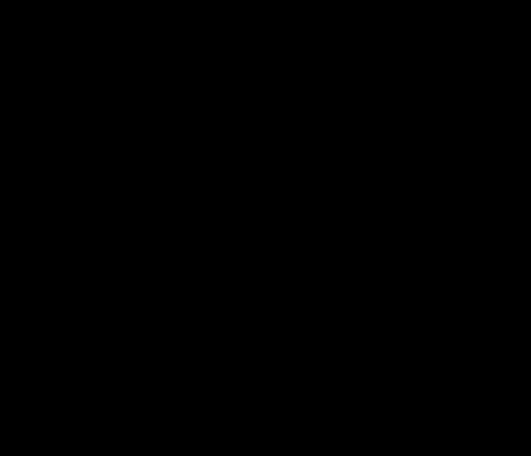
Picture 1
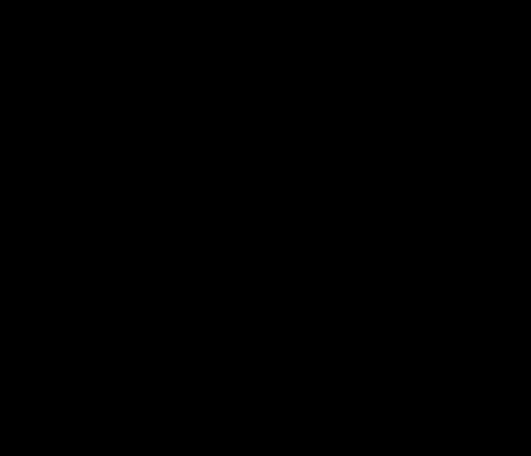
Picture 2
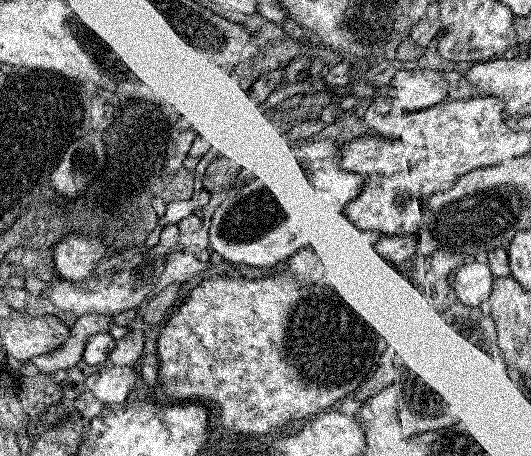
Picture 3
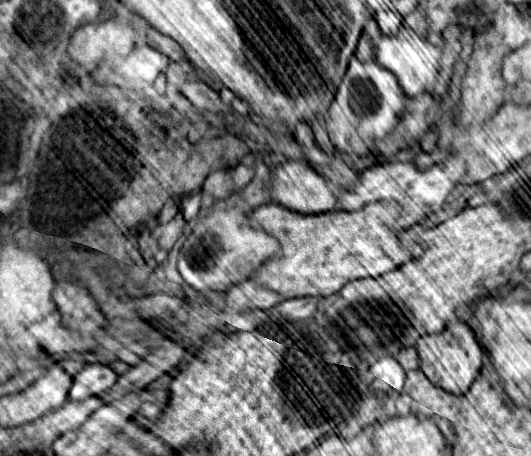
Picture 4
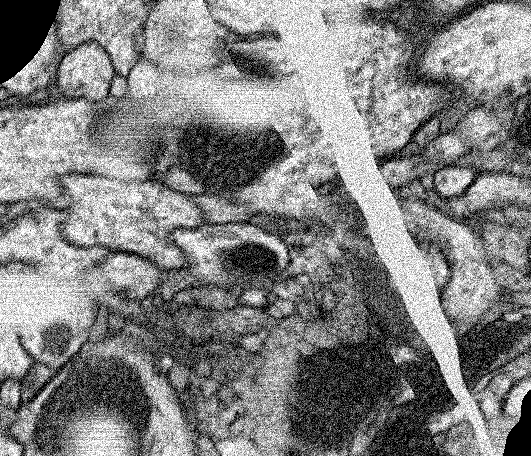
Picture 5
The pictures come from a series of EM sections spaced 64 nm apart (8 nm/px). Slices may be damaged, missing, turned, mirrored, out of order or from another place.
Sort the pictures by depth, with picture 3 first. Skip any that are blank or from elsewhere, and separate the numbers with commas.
3, 5, 4

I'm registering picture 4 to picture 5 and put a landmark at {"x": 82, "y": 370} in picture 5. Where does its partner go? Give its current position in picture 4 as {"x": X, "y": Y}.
{"x": 325, "y": 70}

